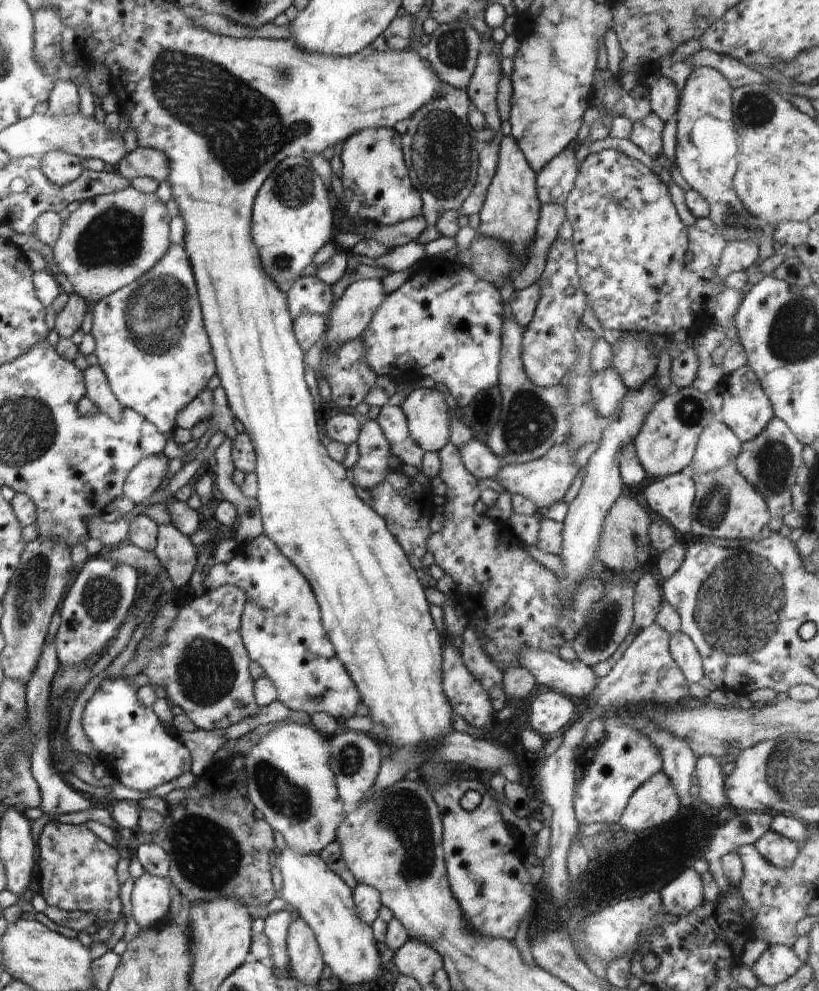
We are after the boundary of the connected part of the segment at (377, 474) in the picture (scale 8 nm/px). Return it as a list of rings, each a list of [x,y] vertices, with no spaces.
[[[374,414],[371,420],[361,426],[356,444],[360,458],[352,468],[352,480],[360,488],[370,490],[386,478],[390,470],[388,460],[390,454],[393,454]]]

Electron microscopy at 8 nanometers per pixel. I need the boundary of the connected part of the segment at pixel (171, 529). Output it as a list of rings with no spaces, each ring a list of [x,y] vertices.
[[[160,524],[154,552],[177,590],[190,582],[198,550],[189,536],[184,536],[172,524]]]

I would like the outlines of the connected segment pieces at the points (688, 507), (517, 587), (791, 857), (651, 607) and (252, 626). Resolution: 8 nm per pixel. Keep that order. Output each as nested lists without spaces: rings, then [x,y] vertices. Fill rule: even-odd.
[[[683,473],[654,480],[644,491],[646,502],[656,514],[666,518],[678,532],[689,535],[692,532],[692,505],[695,486],[692,477]]]
[[[450,442],[438,451],[441,458],[441,468],[439,477],[446,484],[444,526],[438,533],[431,533],[426,542],[426,552],[434,556],[435,564],[438,564],[445,574],[450,576],[455,584],[466,584],[470,586],[472,592],[482,594],[482,602],[486,606],[488,622],[472,622],[476,628],[476,634],[480,636],[482,648],[488,654],[488,658],[502,670],[506,672],[508,668],[520,667],[520,652],[524,648],[534,648],[534,650],[544,650],[544,652],[558,653],[564,646],[572,646],[572,639],[578,636],[578,632],[584,628],[588,614],[594,602],[598,602],[606,594],[606,580],[598,576],[586,576],[580,580],[580,584],[570,596],[565,598],[558,596],[557,576],[539,562],[536,562],[528,552],[526,552],[519,536],[516,535],[508,522],[497,522],[485,515],[479,515],[474,511],[474,504],[480,498],[481,488],[478,480],[472,476],[464,463],[458,449]]]
[[[773,830],[762,834],[754,846],[762,858],[766,858],[770,864],[778,868],[788,868],[796,860],[800,848],[796,842],[792,842],[788,837],[784,838]]]
[[[647,569],[644,575],[635,580],[634,583],[632,626],[616,652],[608,658],[608,666],[614,666],[622,658],[622,654],[632,644],[637,634],[650,626],[656,620],[656,614],[658,614],[658,606],[662,599],[661,580]]]
[[[264,533],[248,544],[241,543],[232,560],[216,563],[209,570],[204,592],[223,582],[244,590],[246,604],[238,632],[249,660],[258,662],[272,680],[277,699],[291,710],[309,715],[326,712],[343,723],[356,716],[362,696],[326,636],[312,587],[276,544]]]

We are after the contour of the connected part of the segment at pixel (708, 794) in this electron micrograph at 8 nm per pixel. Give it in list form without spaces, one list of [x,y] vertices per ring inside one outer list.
[[[710,755],[697,757],[695,766],[698,780],[698,794],[704,804],[714,808],[728,806],[726,792],[724,792],[724,780],[722,776],[722,763]]]

